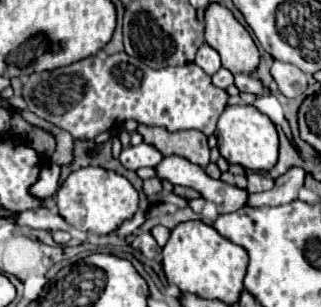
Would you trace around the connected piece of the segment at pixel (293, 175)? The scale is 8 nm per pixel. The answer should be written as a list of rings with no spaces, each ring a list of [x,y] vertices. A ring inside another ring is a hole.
[[[291,168],[287,174],[275,180],[273,190],[261,192],[261,194],[249,194],[247,206],[261,208],[261,206],[279,206],[279,204],[293,202],[297,198],[299,188],[303,186],[303,178],[305,178],[305,172],[301,168]]]

